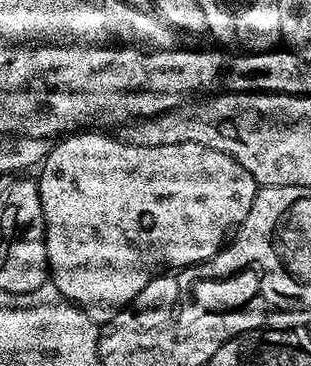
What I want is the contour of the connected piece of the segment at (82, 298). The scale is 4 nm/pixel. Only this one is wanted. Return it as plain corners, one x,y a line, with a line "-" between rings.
79,130
73,134
66,134
51,147
50,153
40,165
36,179
40,190
40,206
44,214
46,227
46,266
48,269
49,283
64,294
88,318
96,322
105,322
122,312
152,282
156,277
169,273
171,270
189,268
191,264
202,264
210,260
227,243
228,237
235,231
237,225
248,218
248,210
252,210
252,202
256,198
259,185
228,154
220,154
220,150
208,150
208,146
200,146
196,142
176,142
176,146
128,146
119,140
117,135
105,136
102,130

